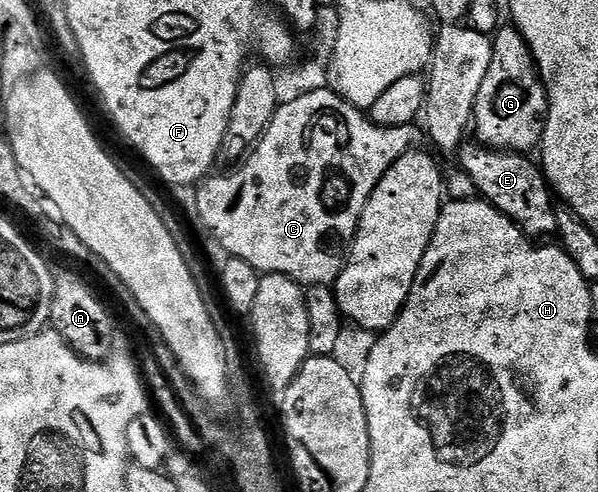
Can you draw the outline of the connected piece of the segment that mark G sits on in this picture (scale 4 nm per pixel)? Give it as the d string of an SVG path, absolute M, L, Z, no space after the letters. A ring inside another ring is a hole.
M513 25L500 26L492 40L492 60L489 73L481 84L480 93L474 109L473 131L476 131L478 142L488 149L504 151L530 152L530 147L538 148L543 142L543 129L547 113L547 88L539 77L539 68L535 66L535 58L525 41L523 34Z

